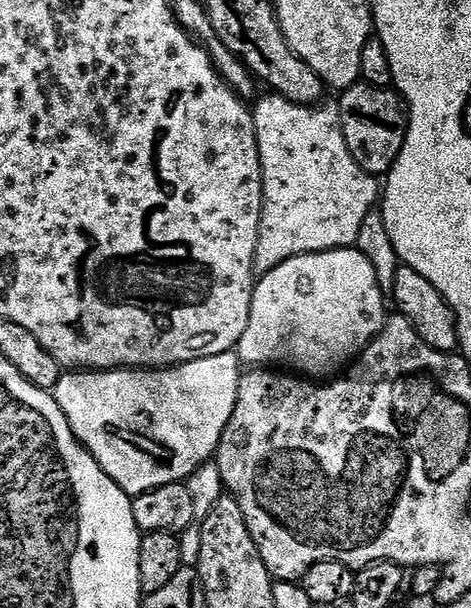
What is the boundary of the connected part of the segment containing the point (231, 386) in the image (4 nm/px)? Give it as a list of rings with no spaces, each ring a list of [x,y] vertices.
[[[236,353],[220,354],[219,356],[207,356],[194,362],[185,362],[181,366],[168,368],[122,368],[120,370],[98,370],[96,372],[65,372],[62,373],[59,384],[51,392],[53,399],[59,404],[59,408],[67,416],[67,420],[73,429],[73,435],[81,441],[82,446],[93,455],[93,459],[101,465],[119,484],[125,489],[125,493],[136,496],[159,488],[163,484],[175,484],[185,482],[205,462],[210,461],[216,455],[217,445],[227,428],[227,420],[231,420],[231,412],[235,412],[235,400],[239,392],[239,384],[243,373],[243,363]]]

